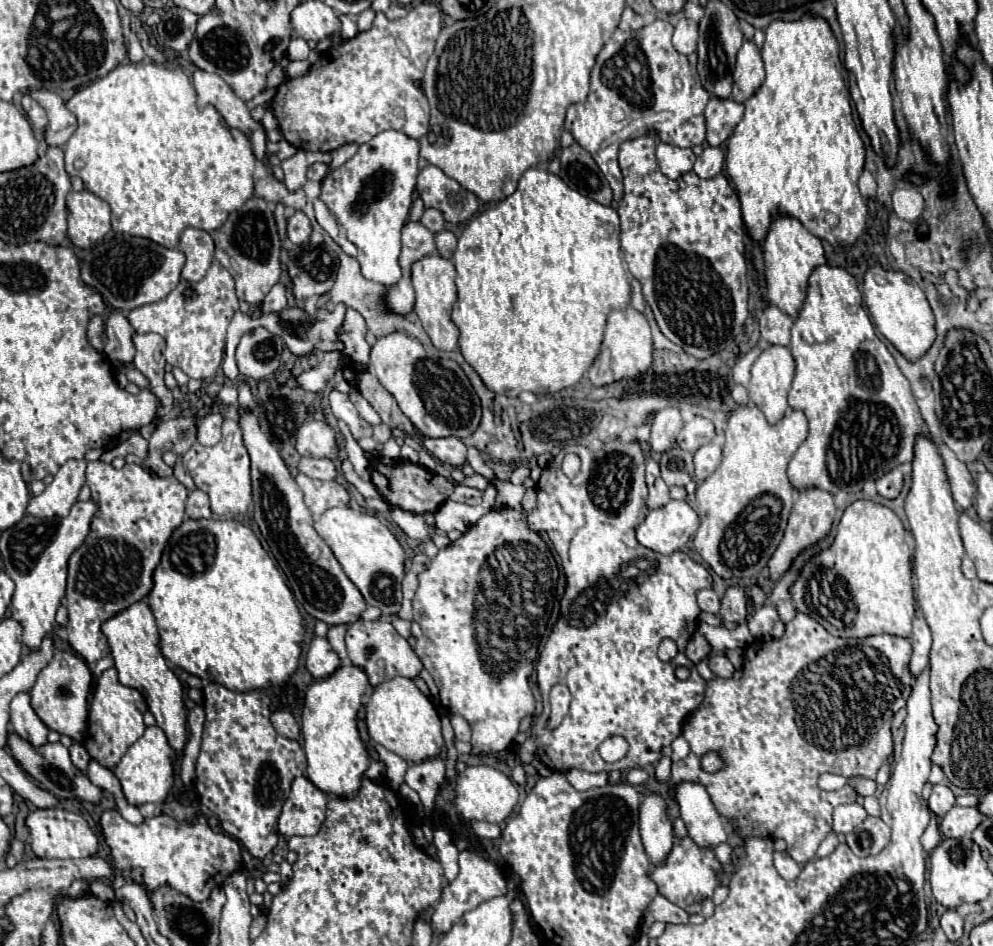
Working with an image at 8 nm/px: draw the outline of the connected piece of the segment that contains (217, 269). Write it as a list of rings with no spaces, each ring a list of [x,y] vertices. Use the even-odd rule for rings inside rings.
[[[213,262],[201,282],[181,280],[167,298],[131,310],[127,320],[139,334],[161,334],[167,342],[167,362],[171,366],[179,366],[189,378],[205,380],[215,376],[223,360],[225,332],[237,310],[239,302],[235,296],[233,276],[219,262]]]

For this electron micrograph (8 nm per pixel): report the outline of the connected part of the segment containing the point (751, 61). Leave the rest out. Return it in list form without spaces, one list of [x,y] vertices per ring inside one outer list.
[[[743,42],[737,54],[737,68],[733,74],[733,100],[745,102],[759,90],[761,82],[765,80],[761,52],[753,42]]]

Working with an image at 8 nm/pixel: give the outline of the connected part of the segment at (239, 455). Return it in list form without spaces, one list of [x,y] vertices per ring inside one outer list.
[[[225,420],[223,438],[211,448],[191,448],[183,456],[185,472],[193,478],[195,486],[203,490],[211,500],[211,510],[223,518],[235,518],[245,514],[251,504],[251,474],[249,474],[249,454],[243,444],[241,428],[237,420]]]

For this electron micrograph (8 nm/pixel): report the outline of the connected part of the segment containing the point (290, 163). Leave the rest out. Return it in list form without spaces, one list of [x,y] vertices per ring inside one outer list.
[[[297,150],[297,154],[289,160],[281,162],[281,168],[285,172],[285,186],[289,192],[295,192],[299,188],[303,188],[303,184],[307,182],[307,168],[315,162],[325,162],[329,164],[331,156],[327,152],[307,152],[307,150]]]

